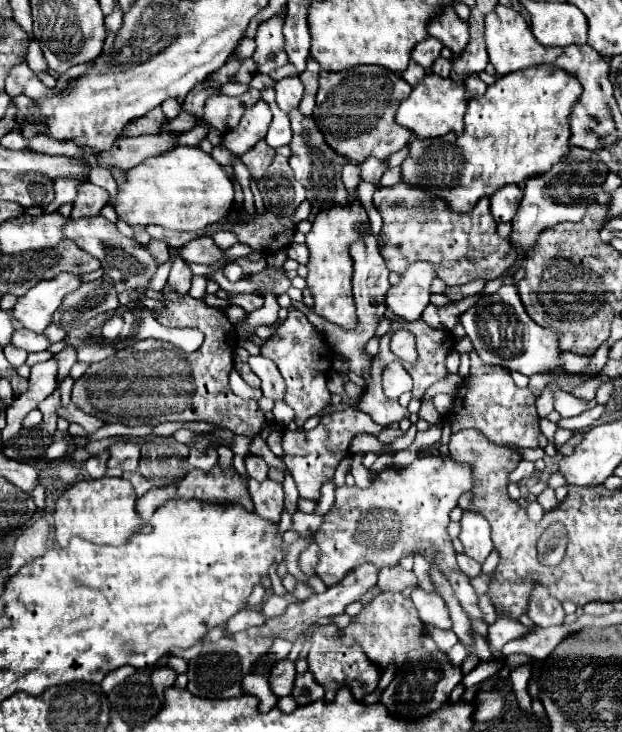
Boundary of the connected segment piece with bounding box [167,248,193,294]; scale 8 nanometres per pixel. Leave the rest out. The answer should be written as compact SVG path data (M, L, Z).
M169 249L173 264L169 273L169 282L167 286L171 290L181 292L181 294L188 294L191 287L191 276L193 272L189 270L189 266L186 266L185 261L178 256L173 249Z

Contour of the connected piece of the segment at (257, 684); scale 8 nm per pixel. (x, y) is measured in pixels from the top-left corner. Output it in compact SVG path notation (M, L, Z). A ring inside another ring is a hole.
M265 654L259 658L257 670L247 674L243 680L243 688L247 694L253 694L259 698L259 710L261 712L269 712L275 704L277 704L277 696L273 696L273 690L269 686L269 666L273 664L273 660Z

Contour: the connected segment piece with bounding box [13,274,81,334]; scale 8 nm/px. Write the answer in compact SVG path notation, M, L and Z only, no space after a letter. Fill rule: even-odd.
M63 274L55 280L45 280L35 284L27 294L23 294L15 308L13 316L33 332L43 334L43 330L51 324L53 312L61 306L63 298L81 286L75 274Z

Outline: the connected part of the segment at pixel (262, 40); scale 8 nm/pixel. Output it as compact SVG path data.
M273 16L267 22L263 22L257 30L257 50L251 56L257 64L257 72L269 74L271 70L285 66L287 54L285 54L285 38L283 38L283 18Z

